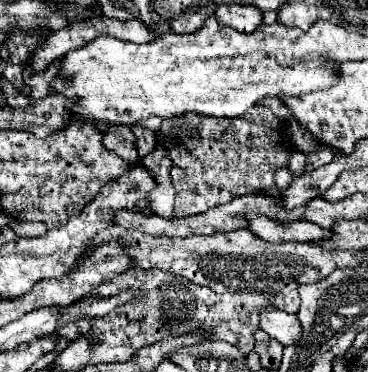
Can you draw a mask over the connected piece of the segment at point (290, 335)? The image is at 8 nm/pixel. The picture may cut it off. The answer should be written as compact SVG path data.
M268 307L260 313L260 329L266 331L272 339L280 341L284 347L296 345L302 337L302 325L296 315L290 315L282 309Z

